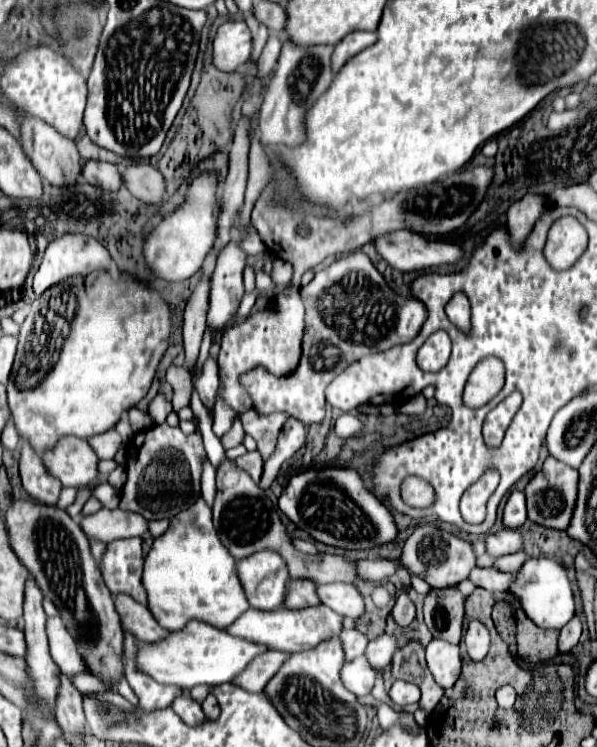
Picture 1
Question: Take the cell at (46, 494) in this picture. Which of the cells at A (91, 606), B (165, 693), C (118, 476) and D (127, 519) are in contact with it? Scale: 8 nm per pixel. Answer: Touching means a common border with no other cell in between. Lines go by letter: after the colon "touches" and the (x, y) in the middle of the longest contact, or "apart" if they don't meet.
A: touches (41, 502)
B: apart
C: apart
D: apart

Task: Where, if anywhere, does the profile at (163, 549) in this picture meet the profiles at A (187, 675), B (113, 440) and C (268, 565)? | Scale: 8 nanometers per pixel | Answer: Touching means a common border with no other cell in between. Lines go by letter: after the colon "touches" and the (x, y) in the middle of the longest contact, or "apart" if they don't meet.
A: touches (198, 621)
B: apart
C: touches (240, 583)

